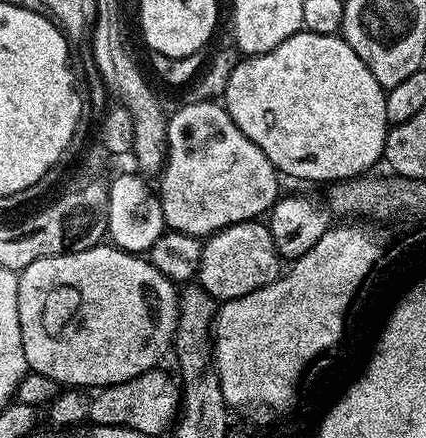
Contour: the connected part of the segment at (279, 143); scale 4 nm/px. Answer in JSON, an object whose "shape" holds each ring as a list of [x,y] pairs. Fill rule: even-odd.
{"shape":[[[306,32],[293,35],[292,38],[285,40],[269,52],[244,57],[240,61],[239,67],[233,72],[233,76],[229,76],[229,84],[221,95],[222,105],[227,107],[233,124],[237,124],[237,128],[241,128],[241,132],[245,132],[245,136],[249,136],[249,140],[253,140],[253,144],[257,144],[257,148],[261,148],[261,152],[265,152],[265,156],[269,156],[269,160],[280,175],[287,177],[288,174],[291,178],[304,178],[307,182],[327,182],[326,184],[338,184],[358,179],[360,176],[366,175],[363,174],[366,170],[373,169],[378,162],[381,162],[387,148],[387,131],[389,129],[389,123],[385,116],[386,99],[385,87],[377,84],[377,80],[373,76],[373,72],[369,72],[365,60],[361,60],[361,56],[357,56],[357,52],[353,52],[353,48],[343,37],[334,34],[308,34]]]}

